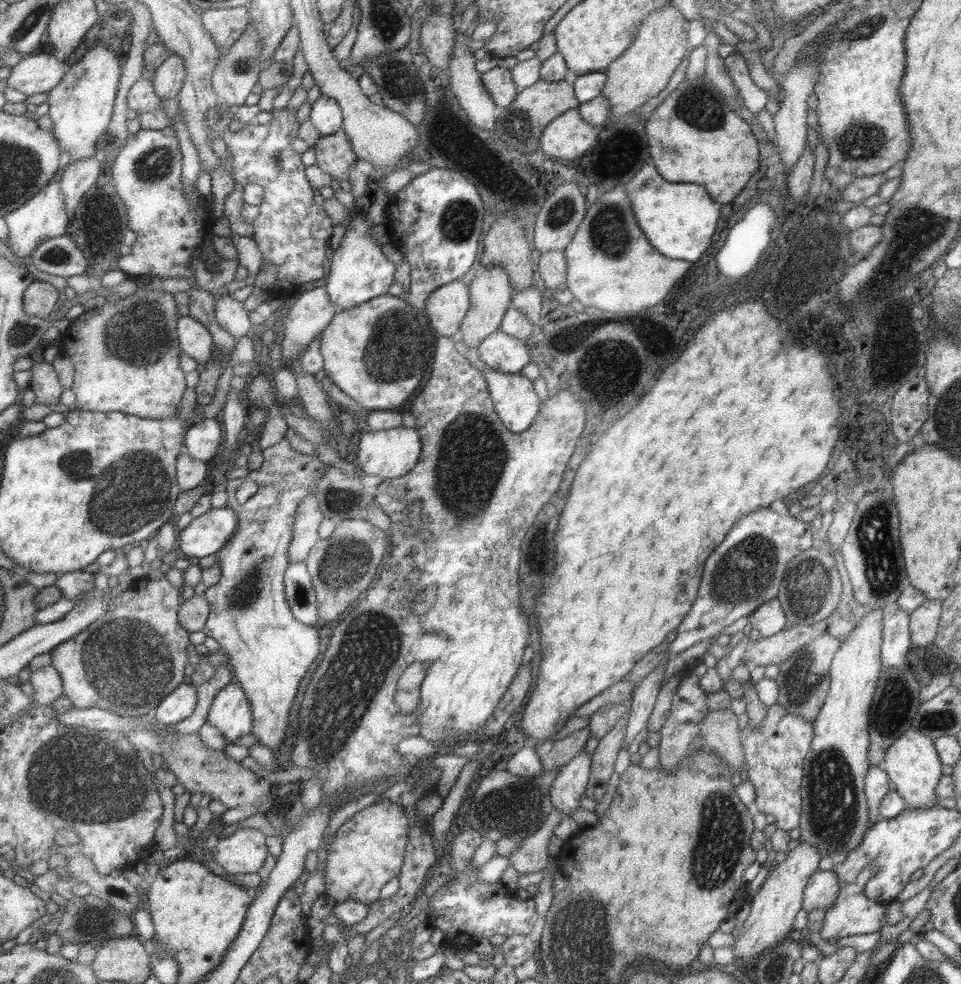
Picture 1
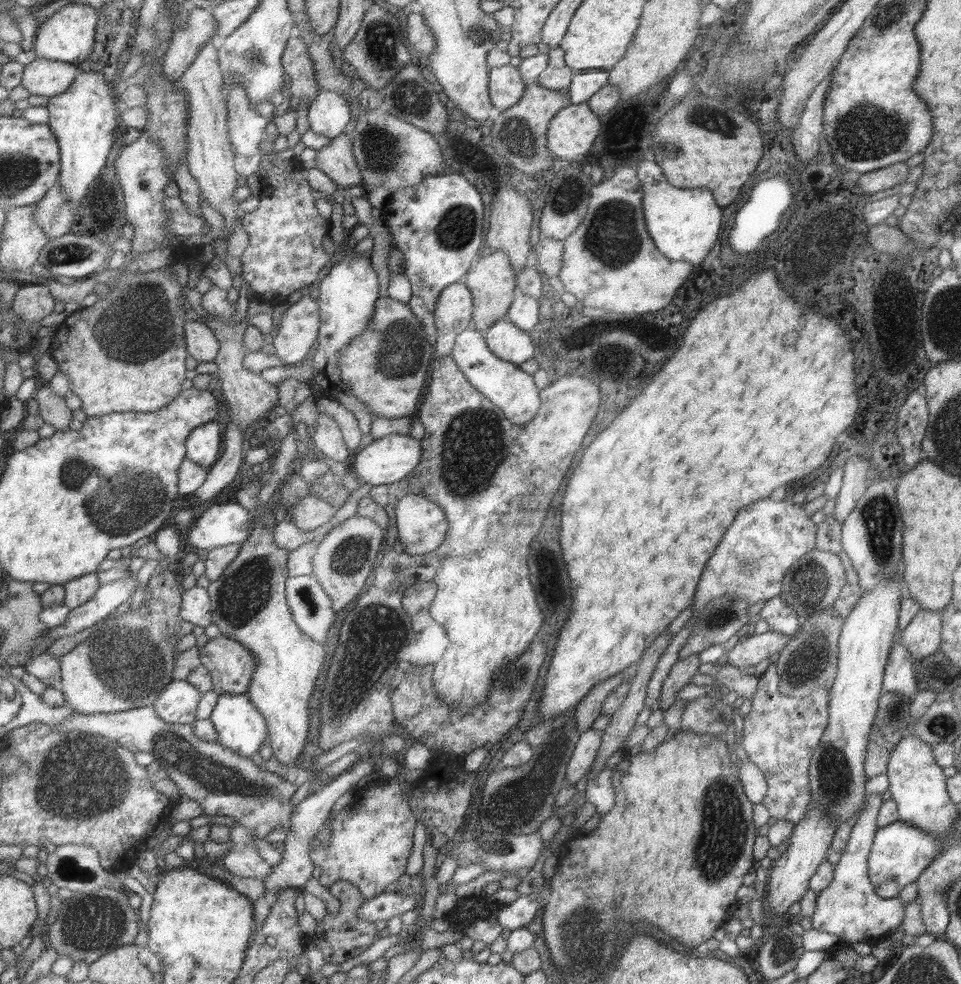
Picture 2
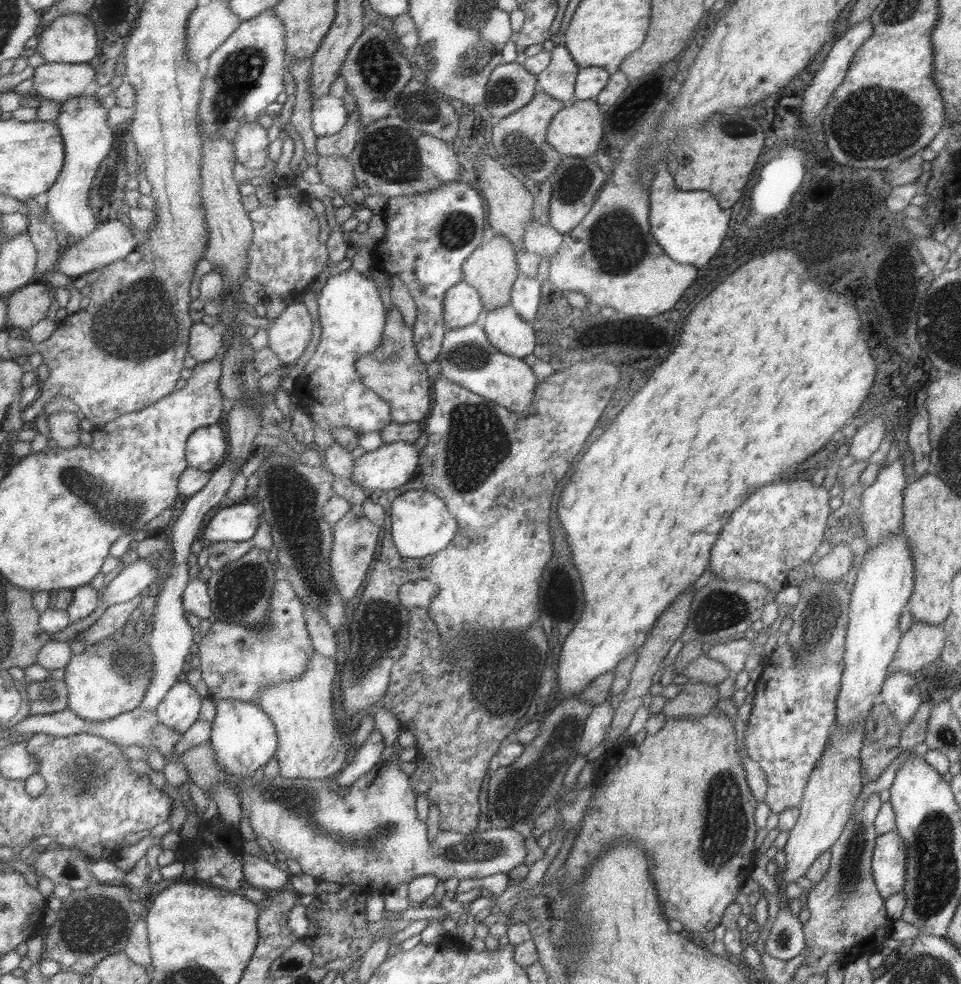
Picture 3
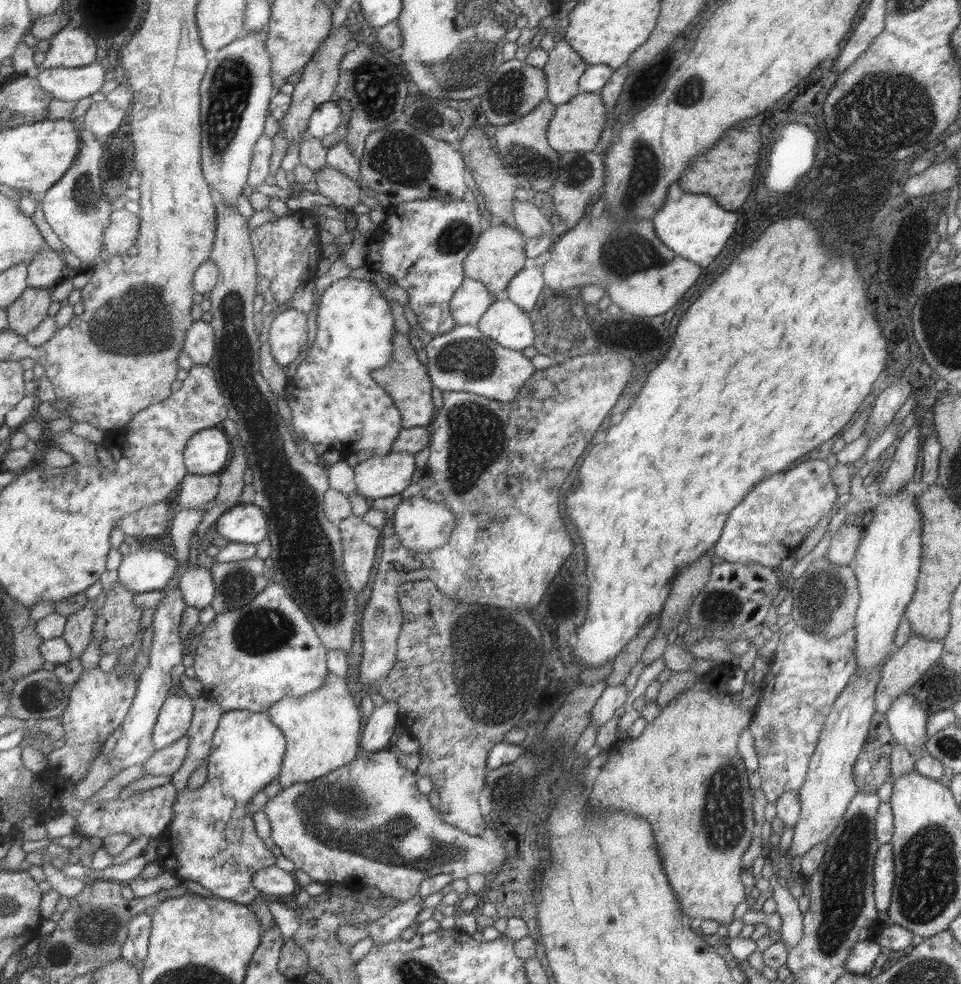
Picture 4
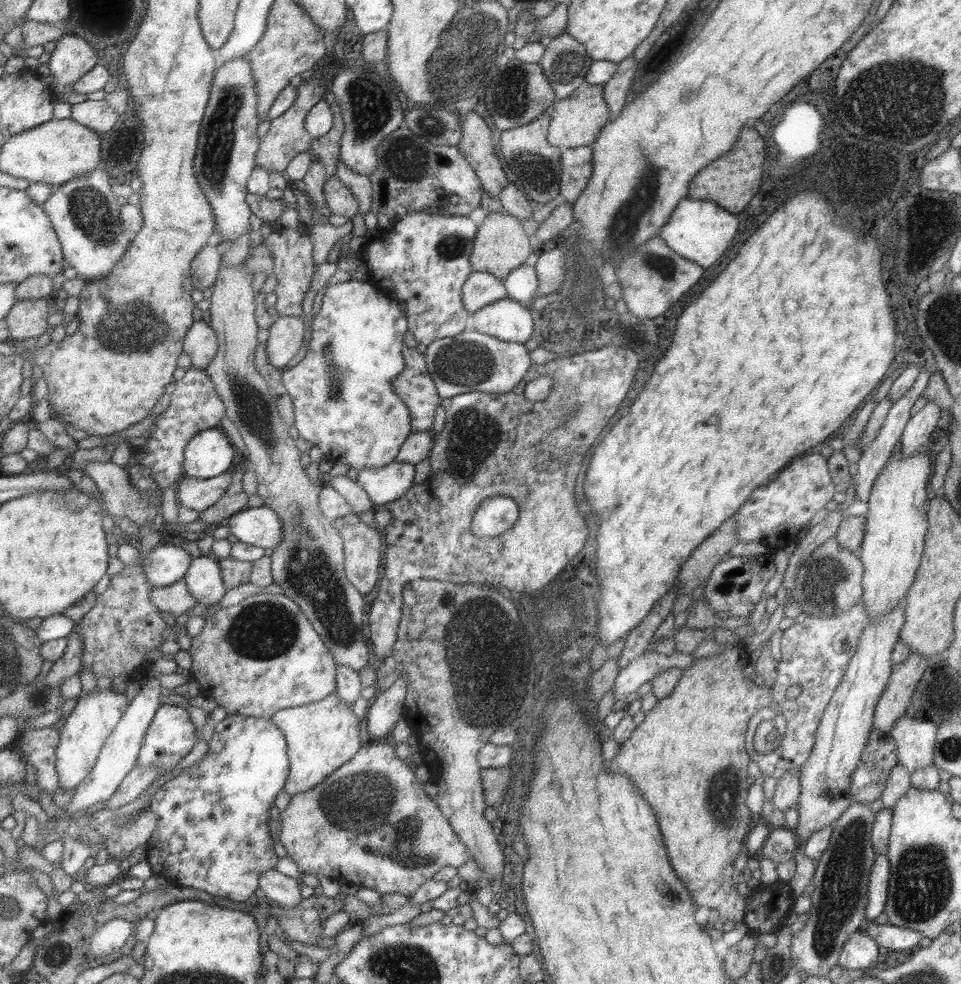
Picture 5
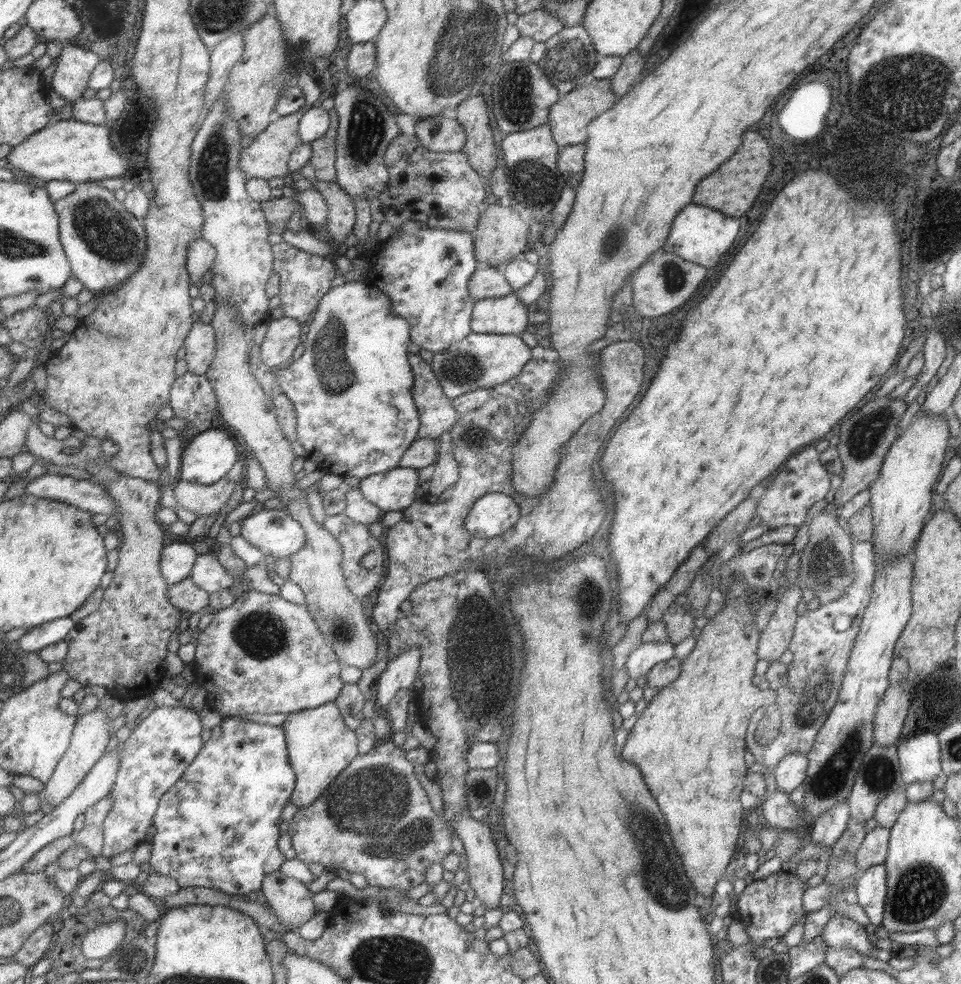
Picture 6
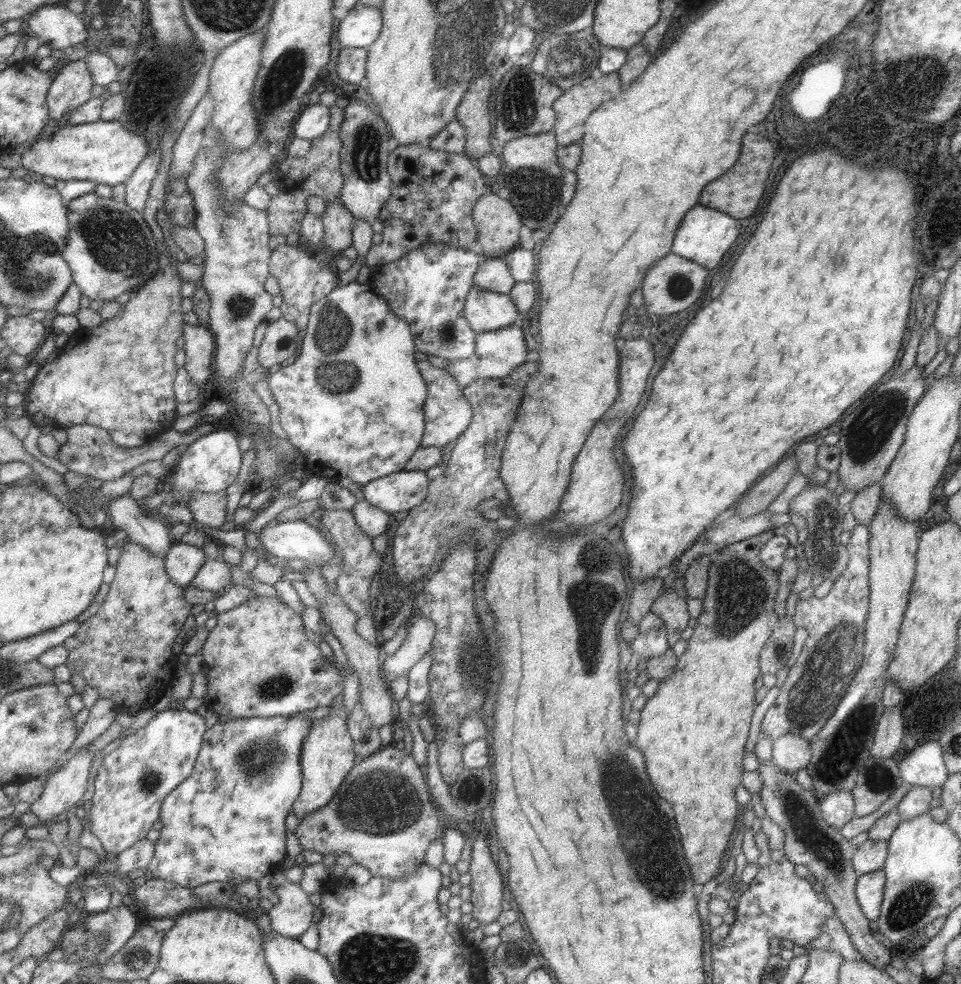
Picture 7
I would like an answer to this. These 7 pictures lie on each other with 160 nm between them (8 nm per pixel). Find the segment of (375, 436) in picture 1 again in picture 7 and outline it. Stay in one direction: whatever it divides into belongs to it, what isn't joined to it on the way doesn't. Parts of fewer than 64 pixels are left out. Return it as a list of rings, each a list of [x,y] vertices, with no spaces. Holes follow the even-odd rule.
[[[401,469],[367,482],[362,494],[369,504],[393,514],[417,506],[428,495],[429,484],[425,471]]]

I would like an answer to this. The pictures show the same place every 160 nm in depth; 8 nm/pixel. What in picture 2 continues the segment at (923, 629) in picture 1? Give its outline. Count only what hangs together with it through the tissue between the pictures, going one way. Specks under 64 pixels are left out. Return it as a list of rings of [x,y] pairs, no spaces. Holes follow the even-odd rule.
[[[919,609],[902,628],[901,642],[913,660],[933,654],[940,646],[942,614],[939,611]]]

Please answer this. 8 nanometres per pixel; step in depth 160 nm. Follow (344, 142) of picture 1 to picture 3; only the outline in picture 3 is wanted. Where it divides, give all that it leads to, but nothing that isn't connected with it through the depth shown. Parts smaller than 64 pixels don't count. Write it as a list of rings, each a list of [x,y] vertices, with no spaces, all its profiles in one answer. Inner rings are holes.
[[[319,156],[315,166],[321,177],[321,184],[330,186],[335,193],[347,195],[355,188],[356,178],[348,157]]]

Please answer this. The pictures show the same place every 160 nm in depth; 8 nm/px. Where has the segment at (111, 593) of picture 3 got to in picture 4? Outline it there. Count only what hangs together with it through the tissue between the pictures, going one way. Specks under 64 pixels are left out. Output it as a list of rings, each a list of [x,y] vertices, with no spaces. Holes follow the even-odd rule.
[[[137,547],[122,558],[118,580],[135,593],[162,590],[177,568],[171,553]]]

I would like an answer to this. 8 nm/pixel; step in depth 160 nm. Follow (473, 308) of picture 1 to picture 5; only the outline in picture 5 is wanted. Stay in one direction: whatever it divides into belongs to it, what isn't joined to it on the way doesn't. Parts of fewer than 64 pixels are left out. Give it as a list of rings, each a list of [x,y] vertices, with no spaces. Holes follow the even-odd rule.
[[[491,211],[478,226],[468,261],[473,271],[488,272],[499,281],[505,279],[511,270],[523,264],[531,251],[528,236],[523,230],[521,221],[504,211]]]

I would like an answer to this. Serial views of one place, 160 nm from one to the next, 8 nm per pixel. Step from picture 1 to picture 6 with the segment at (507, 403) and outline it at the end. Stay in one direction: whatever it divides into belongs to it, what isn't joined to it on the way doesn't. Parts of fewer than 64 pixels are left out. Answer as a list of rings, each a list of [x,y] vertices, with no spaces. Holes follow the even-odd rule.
[[[469,332],[461,342],[453,342],[447,350],[433,354],[431,370],[442,388],[443,394],[455,398],[477,388],[491,388],[515,378],[531,359],[530,349],[519,335],[476,334]]]

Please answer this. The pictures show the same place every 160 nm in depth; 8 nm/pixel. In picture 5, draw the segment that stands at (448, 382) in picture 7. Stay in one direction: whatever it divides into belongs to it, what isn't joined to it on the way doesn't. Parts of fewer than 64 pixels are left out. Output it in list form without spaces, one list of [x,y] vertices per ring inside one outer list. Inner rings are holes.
[[[405,345],[402,356],[405,368],[390,380],[391,388],[408,408],[411,431],[432,433],[435,407],[441,399],[427,374],[424,356]]]

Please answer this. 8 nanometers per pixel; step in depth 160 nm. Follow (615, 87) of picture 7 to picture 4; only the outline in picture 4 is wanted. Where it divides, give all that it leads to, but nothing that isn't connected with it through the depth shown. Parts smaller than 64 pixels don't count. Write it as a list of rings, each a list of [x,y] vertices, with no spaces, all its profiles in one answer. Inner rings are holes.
[[[579,92],[565,104],[556,105],[546,130],[548,145],[560,155],[565,152],[589,152],[597,149],[599,135],[606,124],[606,106],[599,93]]]

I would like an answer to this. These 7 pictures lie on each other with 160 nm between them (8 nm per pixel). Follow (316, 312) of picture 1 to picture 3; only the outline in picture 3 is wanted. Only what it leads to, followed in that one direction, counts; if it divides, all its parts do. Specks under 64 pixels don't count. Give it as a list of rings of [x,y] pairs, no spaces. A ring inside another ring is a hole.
[[[293,302],[268,327],[268,348],[283,366],[295,363],[311,338],[311,318],[302,302]]]

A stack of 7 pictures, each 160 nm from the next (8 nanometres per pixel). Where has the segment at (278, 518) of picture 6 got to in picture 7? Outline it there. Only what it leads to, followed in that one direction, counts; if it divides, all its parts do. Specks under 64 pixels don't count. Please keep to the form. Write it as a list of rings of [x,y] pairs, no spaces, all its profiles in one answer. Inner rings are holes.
[[[271,519],[257,534],[267,554],[282,561],[298,558],[320,568],[330,564],[333,550],[319,531],[303,520]]]

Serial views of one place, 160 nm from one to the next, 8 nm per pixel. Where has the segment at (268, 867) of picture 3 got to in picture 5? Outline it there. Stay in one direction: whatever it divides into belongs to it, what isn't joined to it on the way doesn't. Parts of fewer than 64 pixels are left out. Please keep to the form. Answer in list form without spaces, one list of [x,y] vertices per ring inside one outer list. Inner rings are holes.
[[[275,869],[262,872],[258,878],[258,887],[265,894],[264,900],[277,907],[293,908],[302,900],[299,891],[299,878],[283,875]]]

